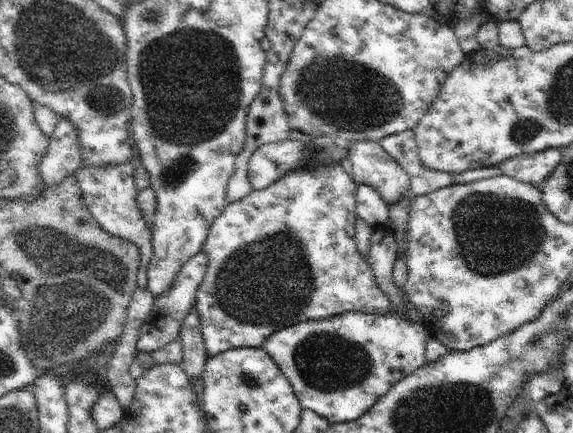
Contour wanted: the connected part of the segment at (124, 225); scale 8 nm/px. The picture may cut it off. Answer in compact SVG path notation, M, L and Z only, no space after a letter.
M130 162L118 166L98 166L98 168L79 168L73 175L78 180L88 211L105 232L134 242L141 251L141 264L136 274L140 290L147 288L147 271L153 256L152 228L144 220L142 208L138 208L138 195L134 180L134 166Z

